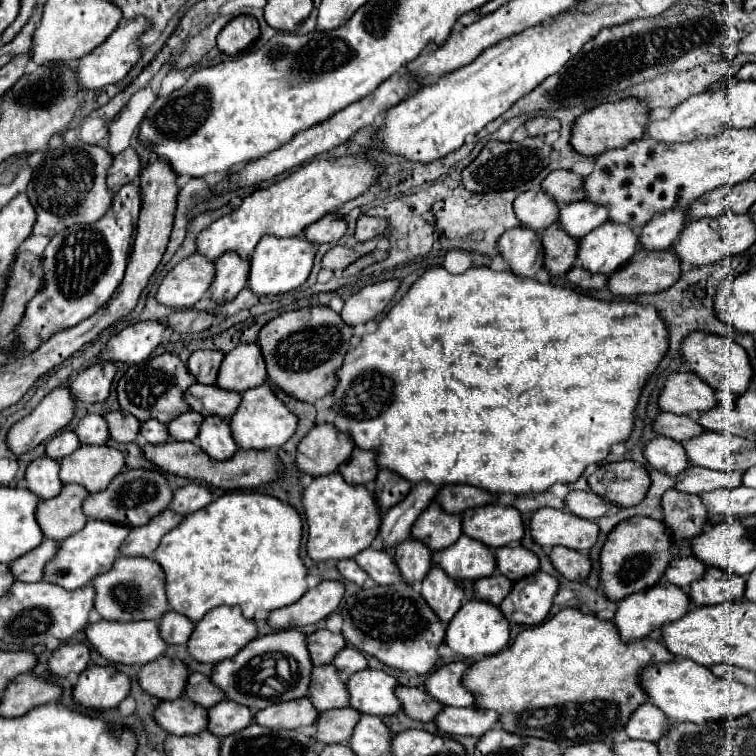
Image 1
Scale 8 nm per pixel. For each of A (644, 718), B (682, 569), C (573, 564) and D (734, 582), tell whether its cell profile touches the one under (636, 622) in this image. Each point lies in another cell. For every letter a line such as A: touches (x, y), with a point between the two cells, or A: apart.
A: apart
B: touches (675, 584)
C: apart
D: touches (689, 597)

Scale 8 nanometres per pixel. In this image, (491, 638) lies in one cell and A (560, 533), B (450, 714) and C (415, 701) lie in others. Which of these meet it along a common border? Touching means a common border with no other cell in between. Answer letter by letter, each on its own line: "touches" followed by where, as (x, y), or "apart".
A: apart
B: apart
C: apart

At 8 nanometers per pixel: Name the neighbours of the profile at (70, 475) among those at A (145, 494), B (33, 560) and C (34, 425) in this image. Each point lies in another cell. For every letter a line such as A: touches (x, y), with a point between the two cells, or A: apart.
A: touches (109, 484)
B: apart
C: apart

